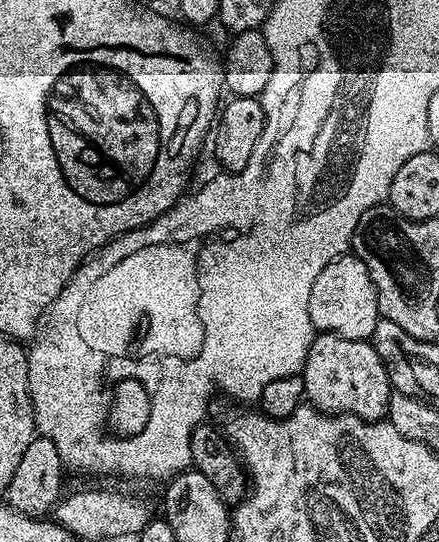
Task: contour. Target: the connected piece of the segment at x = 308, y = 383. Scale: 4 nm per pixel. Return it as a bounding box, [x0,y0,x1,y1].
[304,332,394,420]

